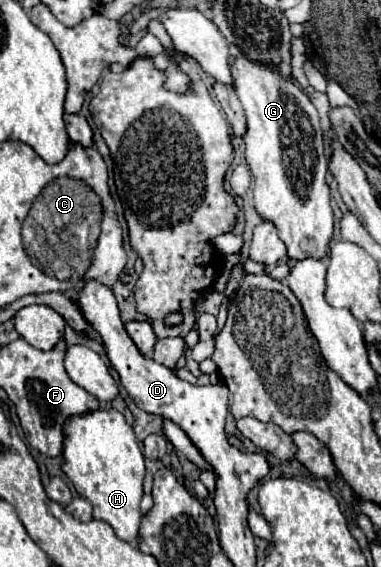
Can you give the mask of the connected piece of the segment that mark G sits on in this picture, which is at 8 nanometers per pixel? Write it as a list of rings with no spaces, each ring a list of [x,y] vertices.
[[[229,44],[229,66],[233,70],[233,82],[237,96],[245,108],[247,116],[247,132],[245,140],[245,158],[247,166],[251,168],[255,188],[253,200],[257,212],[273,222],[279,230],[281,240],[287,244],[289,258],[325,258],[327,246],[333,234],[333,210],[329,206],[329,186],[325,184],[327,174],[327,158],[325,158],[325,144],[319,126],[319,114],[307,94],[291,82],[289,76],[273,70],[269,64],[249,60],[239,46]]]

